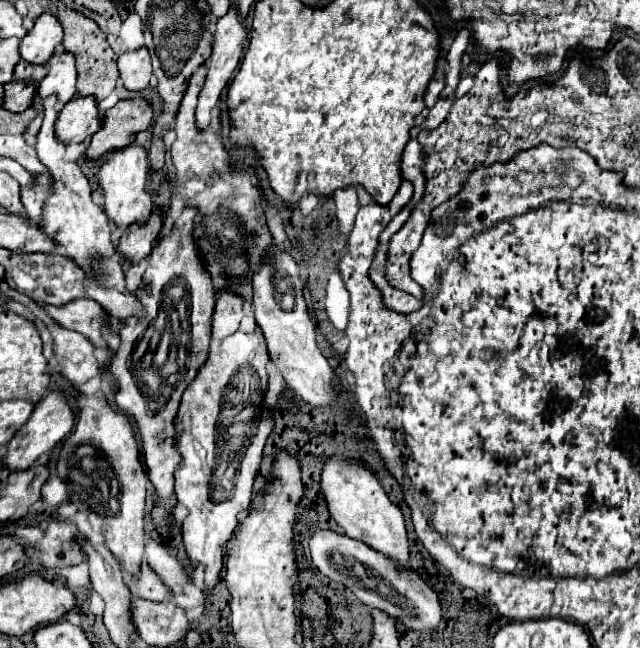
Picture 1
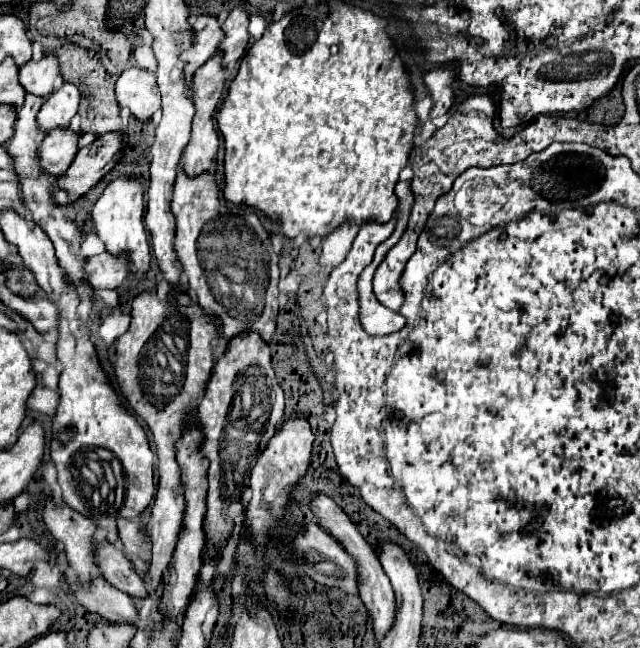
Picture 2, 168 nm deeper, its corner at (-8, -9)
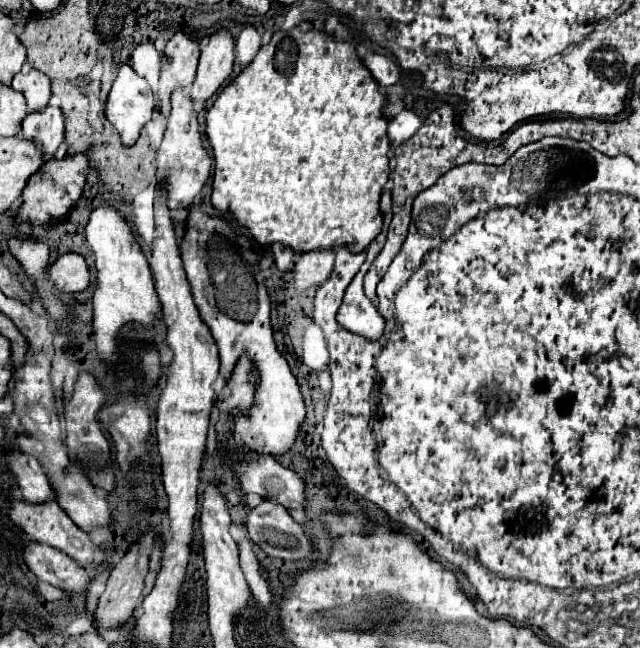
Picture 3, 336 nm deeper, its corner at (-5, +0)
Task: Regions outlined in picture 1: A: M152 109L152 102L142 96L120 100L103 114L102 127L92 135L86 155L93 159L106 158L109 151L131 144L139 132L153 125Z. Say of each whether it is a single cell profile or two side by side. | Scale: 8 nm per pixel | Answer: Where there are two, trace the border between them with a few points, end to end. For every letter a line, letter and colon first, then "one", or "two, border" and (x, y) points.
A: one

